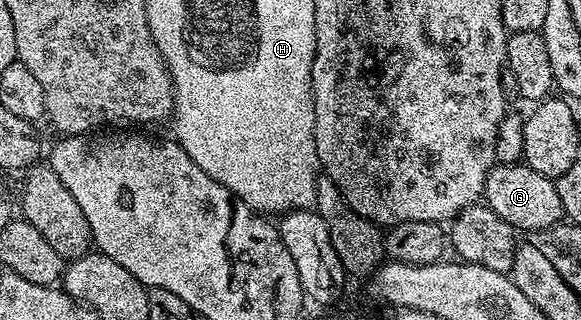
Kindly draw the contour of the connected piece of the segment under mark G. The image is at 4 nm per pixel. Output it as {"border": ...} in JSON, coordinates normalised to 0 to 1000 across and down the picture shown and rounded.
{"border":[[[902,506],[852,509],[836,550],[833,631],[849,663],[861,669],[867,694],[874,694],[898,731],[936,719],[962,697],[971,675],[964,606],[957,594],[954,563],[936,544],[923,544],[923,531],[916,531]]]}

